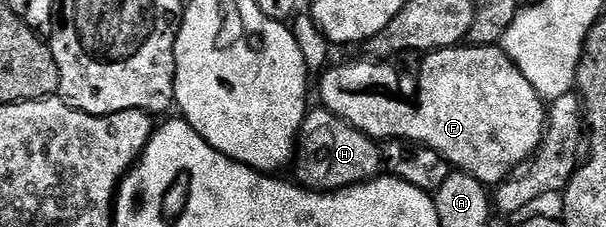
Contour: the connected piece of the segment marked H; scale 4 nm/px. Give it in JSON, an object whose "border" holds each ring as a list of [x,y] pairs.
{"border":[[[314,107],[314,111],[312,108],[306,114],[301,134],[297,136],[295,168],[297,167],[296,178],[300,186],[307,187],[310,191],[338,191],[357,183],[366,183],[368,179],[375,179],[382,174],[383,164],[378,140],[364,135],[325,107]]]}

